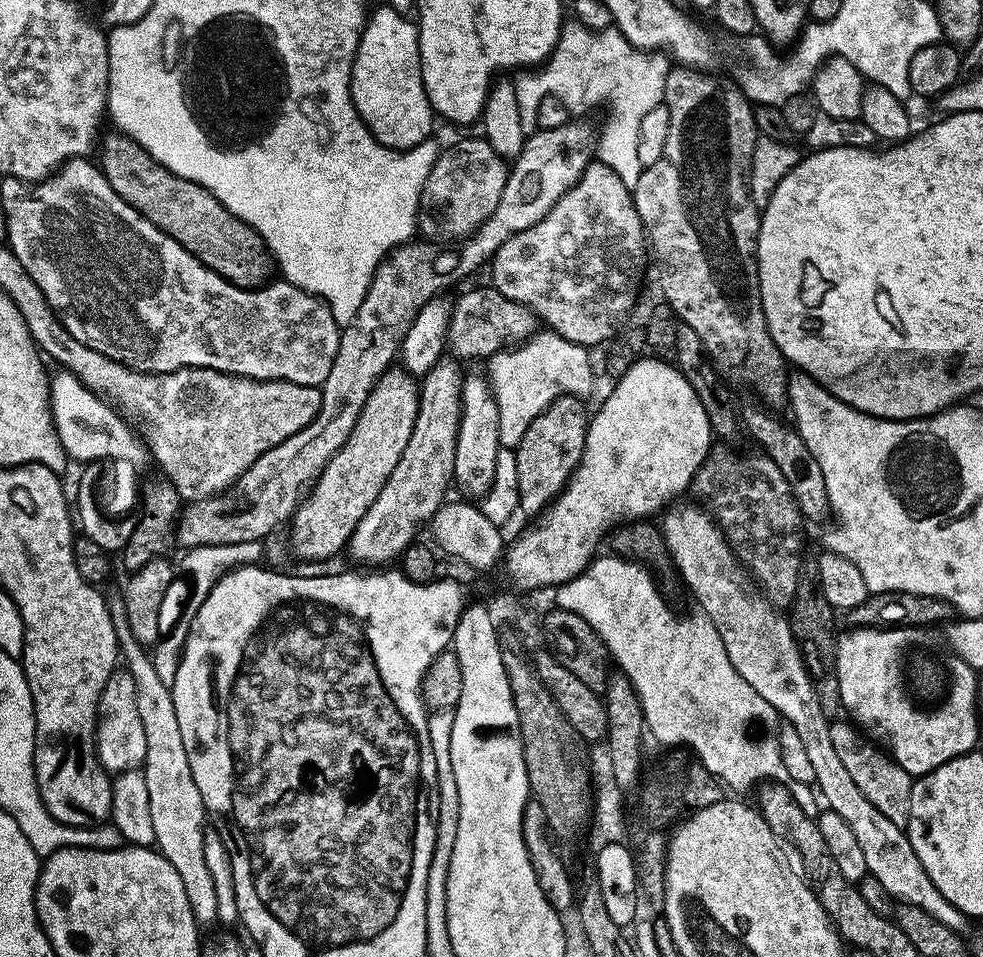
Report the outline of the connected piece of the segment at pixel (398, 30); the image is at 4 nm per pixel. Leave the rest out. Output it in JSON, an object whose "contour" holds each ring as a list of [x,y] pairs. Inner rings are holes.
{"contour":[[[381,6],[373,16],[371,13],[364,30],[364,37],[360,39],[352,71],[352,97],[358,114],[364,119],[375,139],[396,152],[409,152],[433,135],[434,113],[422,78],[422,58],[420,57],[422,32],[413,21],[412,25],[408,19],[405,13],[395,12],[387,6]]]}

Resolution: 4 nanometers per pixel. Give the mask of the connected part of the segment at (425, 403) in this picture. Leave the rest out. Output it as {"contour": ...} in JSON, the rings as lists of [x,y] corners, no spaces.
{"contour":[[[452,356],[441,357],[439,363],[436,364],[434,370],[428,372],[427,376],[423,379],[421,387],[421,398],[420,398],[420,410],[418,422],[415,424],[414,434],[411,436],[410,446],[406,448],[406,452],[402,456],[402,460],[398,464],[398,468],[394,470],[394,474],[391,475],[390,482],[382,490],[382,494],[379,495],[378,502],[371,507],[370,513],[366,514],[366,517],[363,518],[362,522],[359,523],[358,530],[355,531],[355,534],[352,536],[351,541],[349,542],[348,554],[351,554],[354,561],[360,564],[380,564],[376,566],[384,566],[386,562],[392,561],[397,557],[399,559],[404,553],[407,553],[408,549],[417,541],[415,540],[418,528],[422,523],[425,524],[433,519],[437,513],[442,509],[445,502],[447,501],[446,494],[450,484],[455,479],[455,460],[457,458],[457,442],[459,442],[459,430],[461,426],[462,418],[462,394],[464,388],[464,382],[466,377],[465,370],[462,370],[463,364],[459,359],[456,359]]]}

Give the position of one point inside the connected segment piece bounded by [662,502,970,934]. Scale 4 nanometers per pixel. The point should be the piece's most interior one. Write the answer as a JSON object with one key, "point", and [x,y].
{"point":[762,647]}

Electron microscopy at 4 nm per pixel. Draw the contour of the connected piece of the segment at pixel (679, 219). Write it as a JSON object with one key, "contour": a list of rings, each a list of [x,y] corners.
{"contour":[[[676,66],[669,71],[666,78],[666,94],[664,103],[670,110],[670,138],[666,141],[666,154],[662,154],[659,162],[654,162],[654,166],[645,168],[638,186],[634,190],[636,209],[644,223],[646,239],[650,245],[651,255],[656,256],[656,264],[660,267],[660,288],[664,291],[667,307],[676,313],[677,317],[690,330],[696,331],[698,338],[702,338],[702,346],[706,346],[708,358],[720,369],[725,377],[740,375],[740,380],[744,384],[749,384],[762,399],[769,409],[778,410],[789,403],[788,382],[790,379],[790,365],[784,359],[784,355],[778,350],[774,338],[770,334],[770,326],[766,322],[766,310],[762,306],[762,290],[760,289],[760,221],[761,213],[752,200],[752,190],[750,187],[750,173],[752,171],[752,155],[756,149],[758,139],[755,124],[754,105],[751,100],[744,97],[735,83],[723,84],[720,80],[708,76],[707,71],[694,68]]]}

